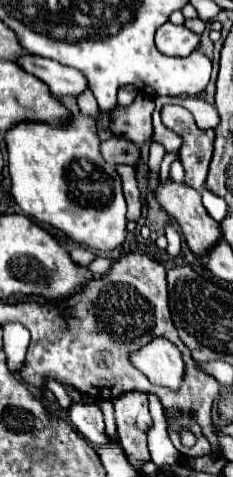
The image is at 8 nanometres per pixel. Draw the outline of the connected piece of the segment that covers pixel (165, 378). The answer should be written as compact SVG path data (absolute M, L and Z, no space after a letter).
M156 338L130 356L132 364L152 382L166 388L180 388L184 362L180 350L166 338Z

